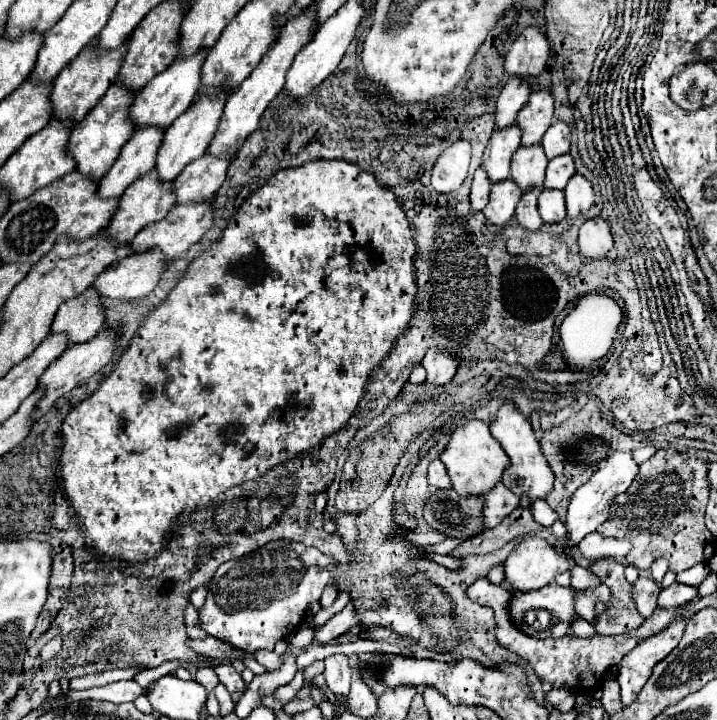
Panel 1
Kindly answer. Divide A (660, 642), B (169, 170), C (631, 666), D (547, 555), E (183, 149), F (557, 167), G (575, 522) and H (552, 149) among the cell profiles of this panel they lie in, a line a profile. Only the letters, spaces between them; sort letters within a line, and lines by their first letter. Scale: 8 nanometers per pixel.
A C
B E
D
F
G
H

